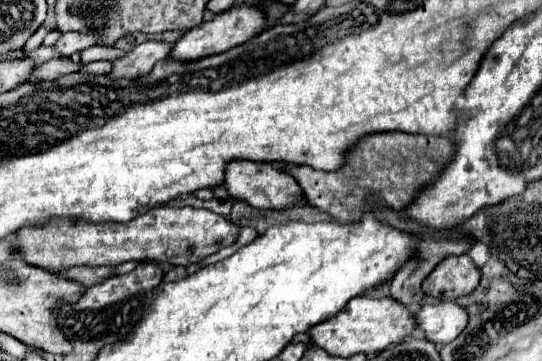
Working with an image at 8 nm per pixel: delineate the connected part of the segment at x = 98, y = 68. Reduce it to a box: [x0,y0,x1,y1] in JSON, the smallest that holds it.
[79,61,112,75]

